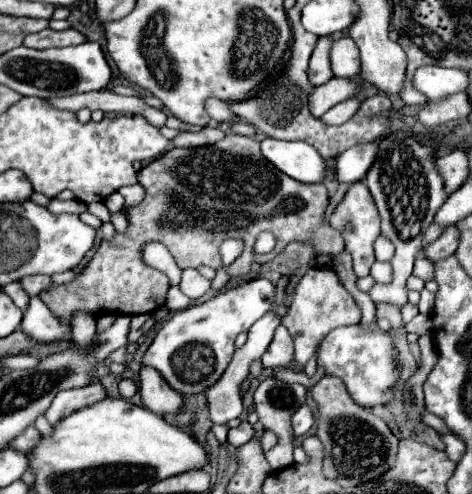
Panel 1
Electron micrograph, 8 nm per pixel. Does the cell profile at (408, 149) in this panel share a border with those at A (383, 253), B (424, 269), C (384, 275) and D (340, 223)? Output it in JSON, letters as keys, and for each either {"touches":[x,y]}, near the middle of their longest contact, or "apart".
{"A":{"touches":[392,246]},"B":{"touches":[414,263]},"C":{"touches":[391,276]},"D":{"touches":[374,204]}}

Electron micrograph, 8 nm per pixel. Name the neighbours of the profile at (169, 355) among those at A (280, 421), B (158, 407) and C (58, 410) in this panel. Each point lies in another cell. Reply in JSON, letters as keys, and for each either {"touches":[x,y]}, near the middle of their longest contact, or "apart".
{"A":"apart","B":{"touches":[164,380]},"C":"apart"}

